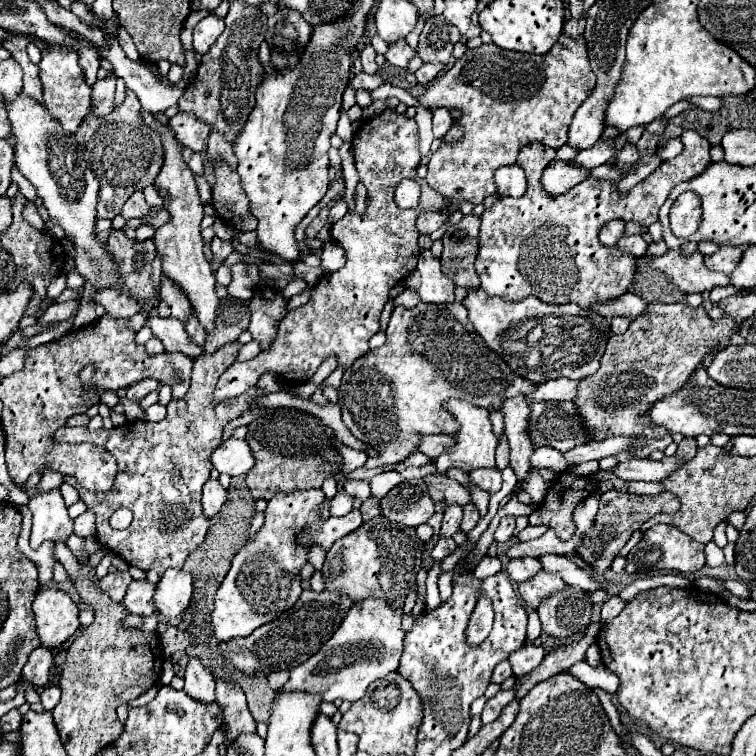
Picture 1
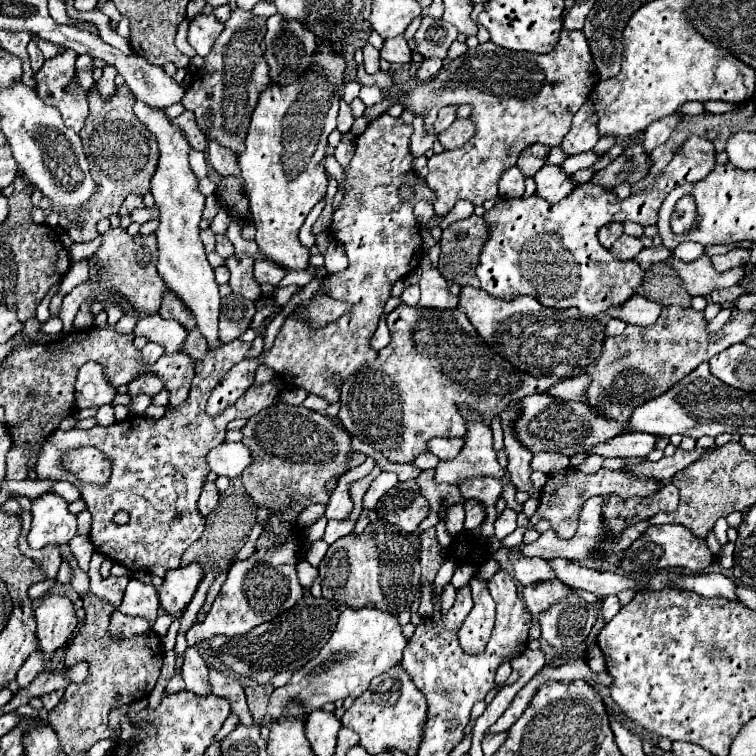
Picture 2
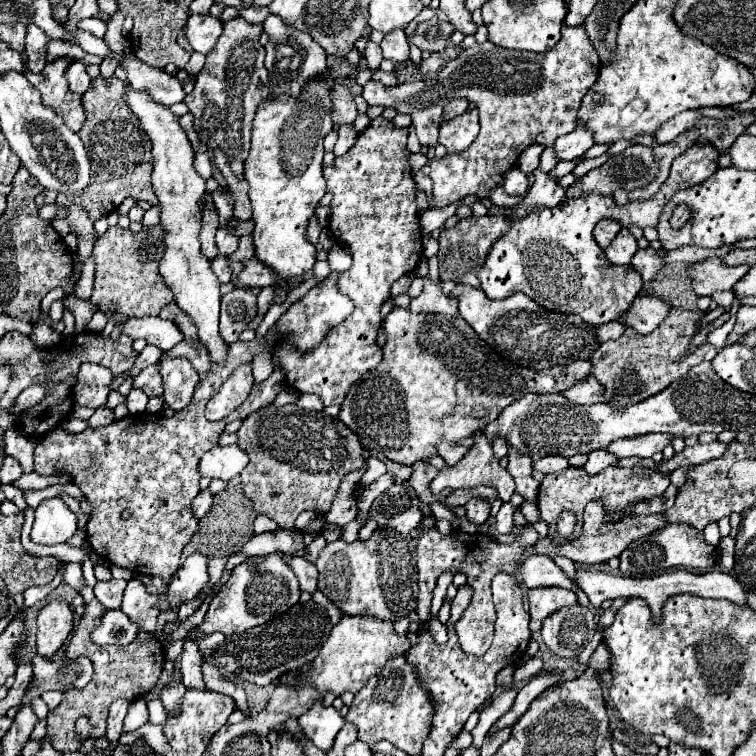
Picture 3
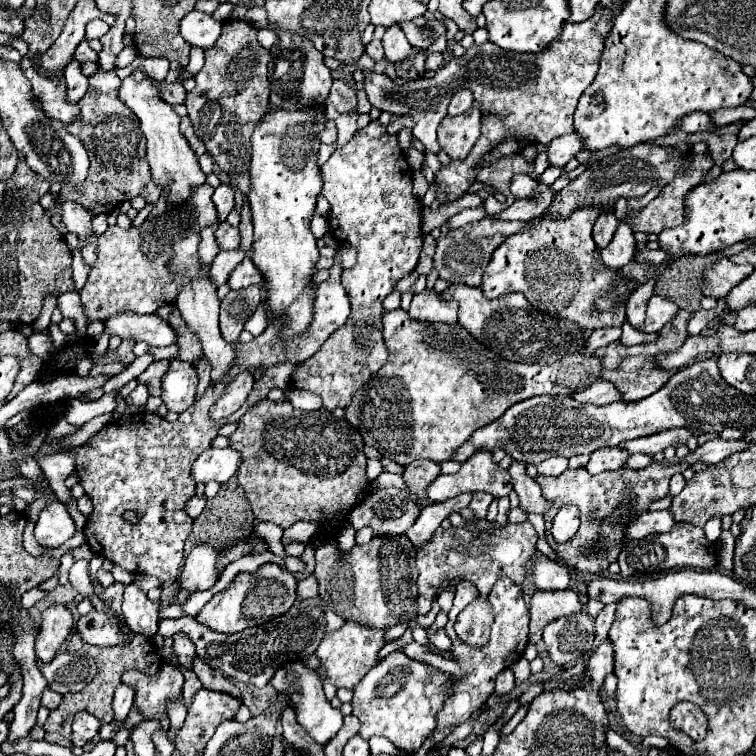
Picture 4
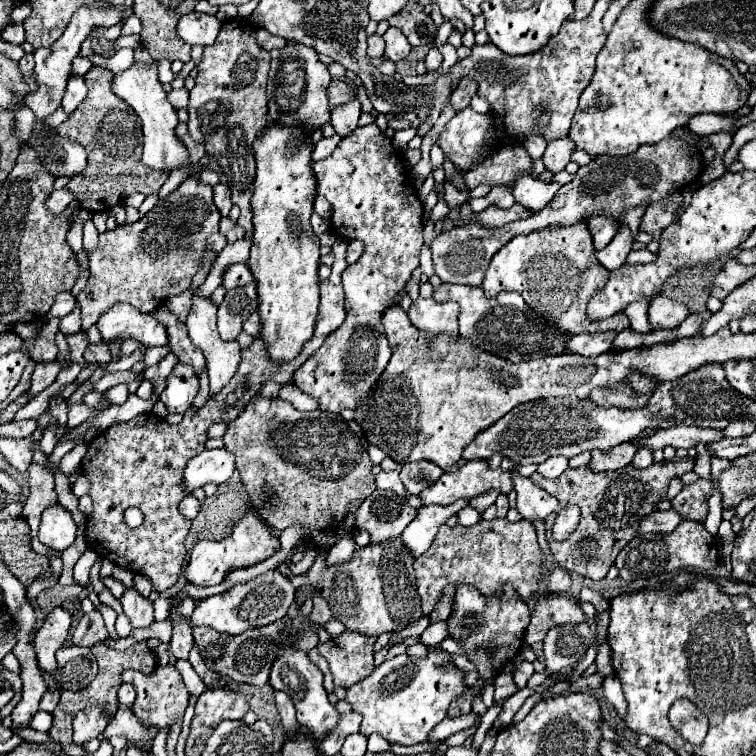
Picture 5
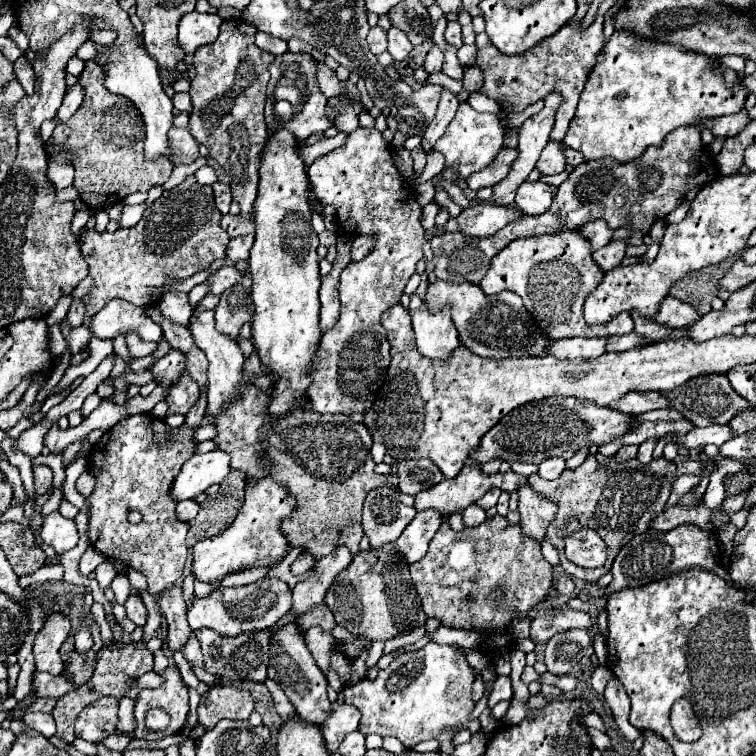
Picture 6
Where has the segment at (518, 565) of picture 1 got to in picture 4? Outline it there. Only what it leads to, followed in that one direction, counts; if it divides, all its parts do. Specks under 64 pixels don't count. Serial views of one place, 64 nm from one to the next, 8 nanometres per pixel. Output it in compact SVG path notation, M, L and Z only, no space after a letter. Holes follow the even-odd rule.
M536 556L530 564L530 582L540 590L566 590L570 578L568 570L558 562Z

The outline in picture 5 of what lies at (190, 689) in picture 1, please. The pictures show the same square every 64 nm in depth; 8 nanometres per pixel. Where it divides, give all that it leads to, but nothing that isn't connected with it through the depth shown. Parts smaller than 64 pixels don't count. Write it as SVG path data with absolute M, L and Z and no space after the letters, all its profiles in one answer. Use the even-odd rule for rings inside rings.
M170 612L170 618L174 620L174 634L172 634L172 640L170 640L170 652L174 654L174 658L186 660L188 652L194 646L190 624L182 616L178 616L176 612Z

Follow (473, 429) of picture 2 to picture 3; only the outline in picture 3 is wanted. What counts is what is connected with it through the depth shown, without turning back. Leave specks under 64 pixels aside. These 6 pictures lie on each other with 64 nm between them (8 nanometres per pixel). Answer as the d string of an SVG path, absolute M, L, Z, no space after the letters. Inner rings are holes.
M482 430L472 434L476 442L470 446L468 454L444 470L438 472L438 476L432 480L430 488L432 492L440 492L444 488L472 488L476 484L492 484L498 488L498 496L504 502L510 502L514 494L514 480L508 476L508 472L498 464L494 452L492 452L492 442L488 436L484 436Z

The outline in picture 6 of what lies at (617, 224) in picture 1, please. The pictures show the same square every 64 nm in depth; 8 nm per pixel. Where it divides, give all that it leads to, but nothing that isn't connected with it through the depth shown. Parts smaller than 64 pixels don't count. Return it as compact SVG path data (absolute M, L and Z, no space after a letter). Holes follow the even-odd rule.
M592 220L592 222L584 224L584 228L580 228L580 232L584 238L590 240L592 250L598 250L612 240L614 230L608 224L604 224L604 220Z

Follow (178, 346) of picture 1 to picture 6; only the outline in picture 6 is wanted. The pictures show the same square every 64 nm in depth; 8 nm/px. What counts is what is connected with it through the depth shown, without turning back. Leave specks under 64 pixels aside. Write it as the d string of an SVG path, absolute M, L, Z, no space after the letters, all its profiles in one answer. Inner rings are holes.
M112 300L108 306L104 306L90 324L90 332L98 338L116 338L120 334L136 332L142 340L148 342L160 342L164 338L162 328L146 316L142 308L136 308L134 304L128 304L124 300Z

